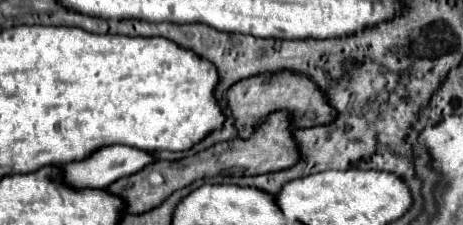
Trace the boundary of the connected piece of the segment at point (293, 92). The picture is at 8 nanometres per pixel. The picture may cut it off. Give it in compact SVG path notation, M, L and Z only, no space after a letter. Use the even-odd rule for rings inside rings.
M281 71L281 73L273 73L273 75L263 73L263 75L255 75L255 77L249 77L249 79L243 79L235 85L231 85L227 91L227 109L229 109L231 117L235 119L237 137L241 137L241 139L247 139L255 131L255 125L263 117L267 117L269 113L275 113L275 111L289 111L293 127L327 125L335 119L333 107L327 103L325 95L319 93L317 85L309 77L301 77L291 71Z

